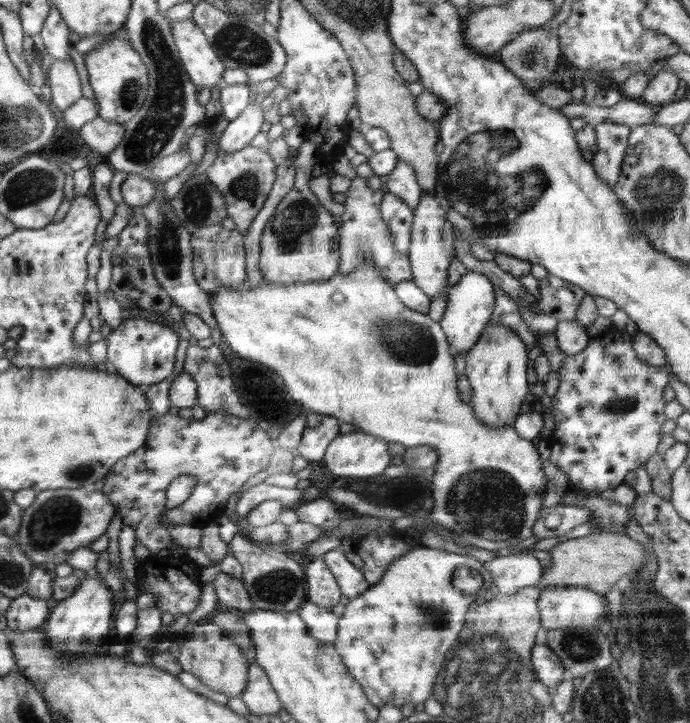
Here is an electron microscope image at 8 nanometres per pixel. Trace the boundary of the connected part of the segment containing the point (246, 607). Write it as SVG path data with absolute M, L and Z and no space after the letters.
M221 572L212 581L218 596L217 602L224 608L220 610L238 609L239 612L246 613L252 611L252 604L244 583L228 573Z

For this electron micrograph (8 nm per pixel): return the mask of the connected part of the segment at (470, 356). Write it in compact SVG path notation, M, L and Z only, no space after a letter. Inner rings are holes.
M488 321L482 335L466 354L465 375L472 389L471 405L475 418L491 428L512 427L520 414L520 405L529 391L527 368L529 357L524 341L506 325Z

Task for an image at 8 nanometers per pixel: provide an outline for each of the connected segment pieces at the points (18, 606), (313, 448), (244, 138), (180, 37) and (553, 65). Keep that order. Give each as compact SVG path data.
M26 593L12 599L4 619L7 620L7 630L10 632L27 632L44 625L50 613L48 599L32 597Z
M310 411L306 430L296 447L297 454L309 461L323 460L328 445L340 434L339 424L336 418Z
M256 99L249 102L238 117L229 121L219 141L219 146L227 154L241 150L260 133L260 127L265 123L264 110L260 104L261 101Z
M190 19L172 21L170 31L190 82L199 89L214 88L222 80L226 65L214 52L203 30Z
M524 30L499 50L497 58L525 83L544 82L561 63L558 34L552 30Z

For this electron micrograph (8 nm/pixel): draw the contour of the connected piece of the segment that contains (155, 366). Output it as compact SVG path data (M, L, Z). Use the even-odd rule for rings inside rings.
M140 316L131 317L112 329L104 340L111 369L132 385L147 388L166 380L174 370L175 354L179 345L178 334L166 324L155 323Z

